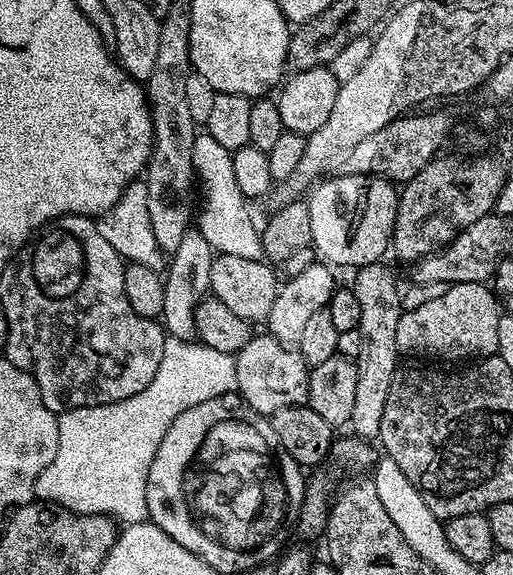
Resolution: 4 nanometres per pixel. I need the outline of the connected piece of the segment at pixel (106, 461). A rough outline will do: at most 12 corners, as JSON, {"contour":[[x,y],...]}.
{"contour":[[168,335],[141,394],[59,416],[40,501],[148,523],[185,410],[235,392],[232,353]]}

